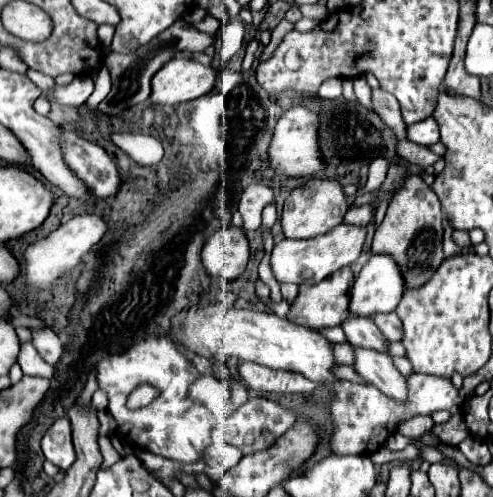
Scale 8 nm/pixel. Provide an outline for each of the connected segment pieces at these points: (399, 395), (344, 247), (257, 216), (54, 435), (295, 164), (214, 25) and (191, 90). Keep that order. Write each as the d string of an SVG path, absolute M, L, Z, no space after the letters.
M353 346L353 352L355 352L353 368L365 382L377 386L383 394L389 394L391 398L403 400L407 396L405 376L397 372L391 356L383 352L373 352L371 348L357 346Z
M339 224L331 232L309 240L281 240L271 250L269 266L279 284L297 284L297 286L317 284L325 280L329 274L333 274L335 270L355 262L363 248L363 242L365 242L365 228Z
M251 184L249 188L243 190L237 210L243 216L245 230L257 230L261 226L261 210L271 200L273 200L273 190L267 188L265 184Z
M69 418L57 420L53 424L43 440L41 440L41 450L49 462L59 466L61 470L67 470L73 460L75 460L75 450L73 450L73 440L71 440L71 424Z
M295 106L283 112L275 126L275 136L269 148L269 162L273 168L281 170L287 176L317 176L321 174L321 154L317 146L317 128L319 128L319 118L315 112Z
M207 14L202 21L194 24L193 26L195 26L195 28L201 32L213 35L219 30L221 22L219 22L219 20L217 20L212 15Z
M169 60L151 82L151 100L155 104L181 104L211 92L217 84L217 72L197 60Z

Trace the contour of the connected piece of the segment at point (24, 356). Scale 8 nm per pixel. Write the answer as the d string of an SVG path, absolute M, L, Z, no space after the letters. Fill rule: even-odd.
M33 342L21 344L21 352L19 352L17 364L21 366L23 374L31 374L31 376L53 376L53 366L47 364L39 356L37 348L33 346Z

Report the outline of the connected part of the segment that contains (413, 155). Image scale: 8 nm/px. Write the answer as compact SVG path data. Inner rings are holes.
M407 140L397 142L397 152L399 152L399 156L403 156L407 160L431 160L431 164L441 160L439 154L433 154L425 146L419 146L419 144L413 144L413 142L407 142Z

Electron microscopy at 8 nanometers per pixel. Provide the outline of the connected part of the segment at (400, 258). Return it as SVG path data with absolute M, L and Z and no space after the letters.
M413 174L393 194L387 214L375 230L373 252L391 254L403 272L405 286L417 288L423 286L439 268L439 264L445 260L441 240L443 240L441 204L437 204L437 196L433 196L433 190L417 174Z

